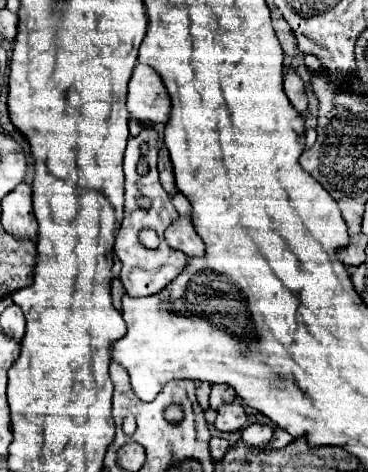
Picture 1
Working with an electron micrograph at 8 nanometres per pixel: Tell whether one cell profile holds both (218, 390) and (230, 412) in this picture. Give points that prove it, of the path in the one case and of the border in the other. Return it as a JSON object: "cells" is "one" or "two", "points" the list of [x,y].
{"cells":"two","points":[[216,410],[225,403],[232,403],[238,400]]}

